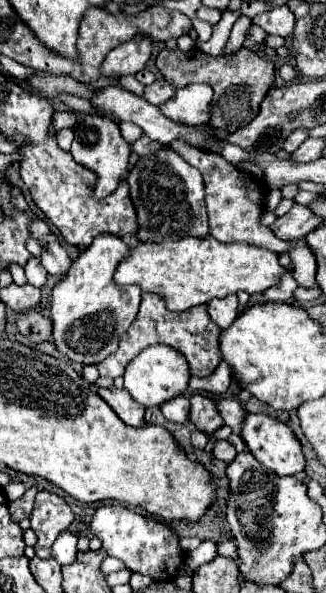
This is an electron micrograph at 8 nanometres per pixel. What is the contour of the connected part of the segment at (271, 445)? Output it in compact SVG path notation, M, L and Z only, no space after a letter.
M248 413L242 425L240 433L242 441L246 443L248 451L268 469L272 469L276 475L302 475L304 473L304 455L298 439L294 437L292 429L278 419L264 415L264 413Z

